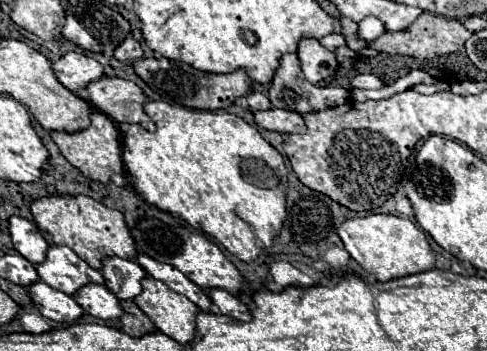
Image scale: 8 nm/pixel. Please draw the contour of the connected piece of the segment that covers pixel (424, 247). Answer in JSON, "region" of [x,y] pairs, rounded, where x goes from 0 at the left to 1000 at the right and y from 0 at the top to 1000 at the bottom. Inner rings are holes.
{"region":[[[754,613],[733,624],[713,624],[700,652],[696,675],[713,709],[713,721],[774,801],[803,801],[815,789],[881,772],[893,761],[893,732],[885,704],[869,670],[840,624],[815,613]]]}

